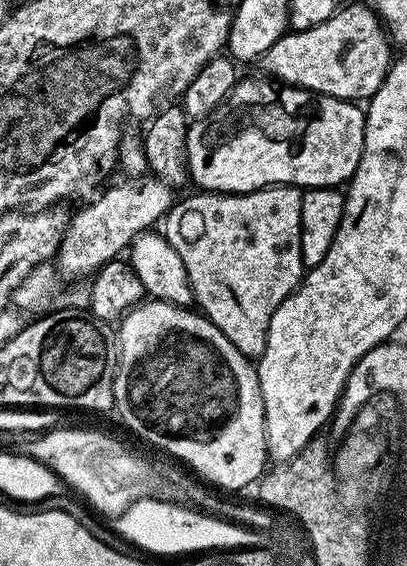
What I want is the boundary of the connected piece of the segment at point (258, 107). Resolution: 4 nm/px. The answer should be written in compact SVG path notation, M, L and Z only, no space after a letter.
M260 77L237 80L228 98L217 109L189 124L184 140L184 162L188 165L190 181L201 190L214 193L253 193L255 189L267 189L269 185L326 189L351 181L362 159L365 110L355 101L324 97L297 85Z

